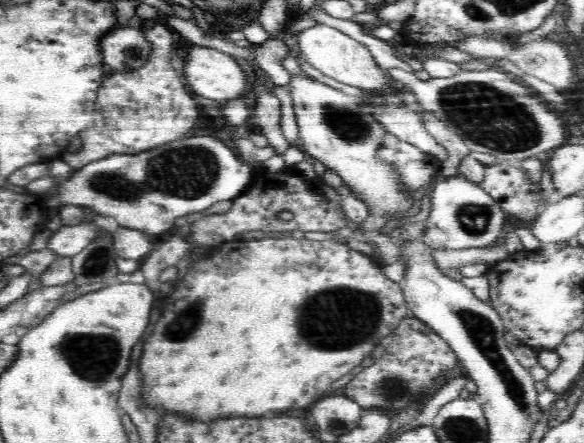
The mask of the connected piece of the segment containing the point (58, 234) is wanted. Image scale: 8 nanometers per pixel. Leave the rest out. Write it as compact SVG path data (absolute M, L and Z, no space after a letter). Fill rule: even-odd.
M90 221L77 225L62 225L57 231L52 232L46 248L54 252L54 257L75 256L100 235L100 228Z

